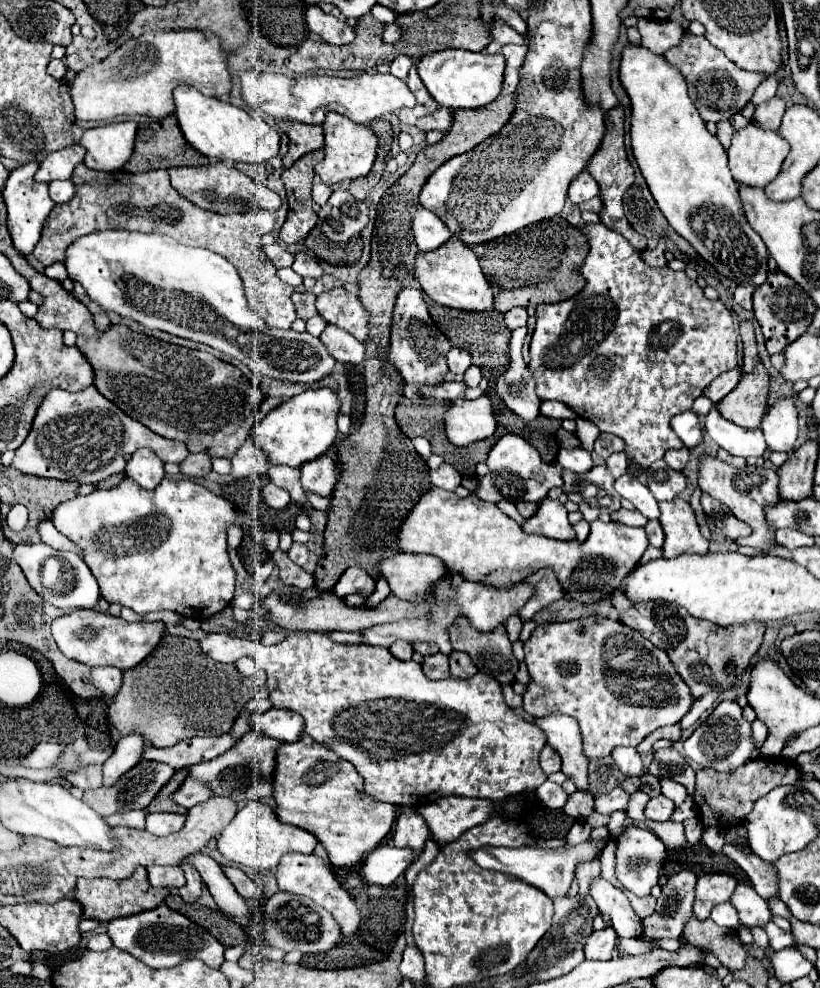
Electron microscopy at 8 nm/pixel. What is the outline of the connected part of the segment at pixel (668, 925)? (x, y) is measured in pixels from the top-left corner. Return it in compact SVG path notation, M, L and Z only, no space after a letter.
M681 870L679 874L673 874L667 884L663 886L663 894L657 898L657 910L655 914L651 914L647 920L641 920L643 924L643 936L633 940L633 938L619 938L617 940L617 956L635 956L635 954L645 954L649 950L653 950L653 946L649 946L655 940L663 940L663 938L679 938L685 924L693 918L693 900L695 900L695 882L697 876L691 870Z

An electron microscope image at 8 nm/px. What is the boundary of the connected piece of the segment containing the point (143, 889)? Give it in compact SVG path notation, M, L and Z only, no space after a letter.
M137 868L133 876L127 880L113 882L105 878L97 878L97 880L81 878L77 880L77 886L75 886L75 900L83 906L83 916L97 918L101 922L111 922L113 918L123 918L123 916L145 912L145 910L153 910L167 898L167 894L169 894L167 888L153 888L149 884L145 868Z

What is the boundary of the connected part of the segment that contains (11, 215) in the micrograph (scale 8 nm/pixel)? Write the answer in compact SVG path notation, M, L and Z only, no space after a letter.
M29 162L29 164L23 164L15 170L9 172L9 178L3 186L3 202L7 206L7 230L13 238L13 246L23 254L31 254L37 240L41 238L41 230L43 230L43 224L51 212L51 208L55 206L53 200L49 198L49 192L47 192L47 184L39 184L35 182L35 172L37 172L39 164L37 162Z

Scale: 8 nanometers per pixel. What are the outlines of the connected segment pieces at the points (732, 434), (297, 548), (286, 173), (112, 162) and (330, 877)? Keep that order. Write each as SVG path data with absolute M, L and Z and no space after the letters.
M713 406L705 418L707 434L729 454L749 458L749 456L763 456L767 452L767 444L763 432L759 428L743 428L725 420L717 408Z
M293 544L291 550L289 550L289 558L297 566L303 566L307 562L307 556L309 556L309 552L307 552L307 546L303 546L303 544Z
M315 150L311 154L305 154L291 168L285 168L281 172L287 198L289 198L289 214L279 232L279 238L285 244L295 244L297 240L305 238L319 222L317 212L313 210L311 184L315 176L313 168L321 160L323 160L323 152Z
M119 122L99 128L89 128L83 132L81 146L87 148L83 164L91 170L117 172L133 154L137 124Z
M295 852L289 854L289 856L283 856L281 864L277 866L277 884L279 884L279 890L289 892L289 894L307 896L313 902L317 902L319 906L323 906L325 910L329 910L335 916L335 920L339 922L345 936L357 932L359 920L361 920L359 908L355 906L355 900L341 888L335 874L331 872L327 860L323 860L323 858L315 856L315 854L301 856L301 854L295 854Z

